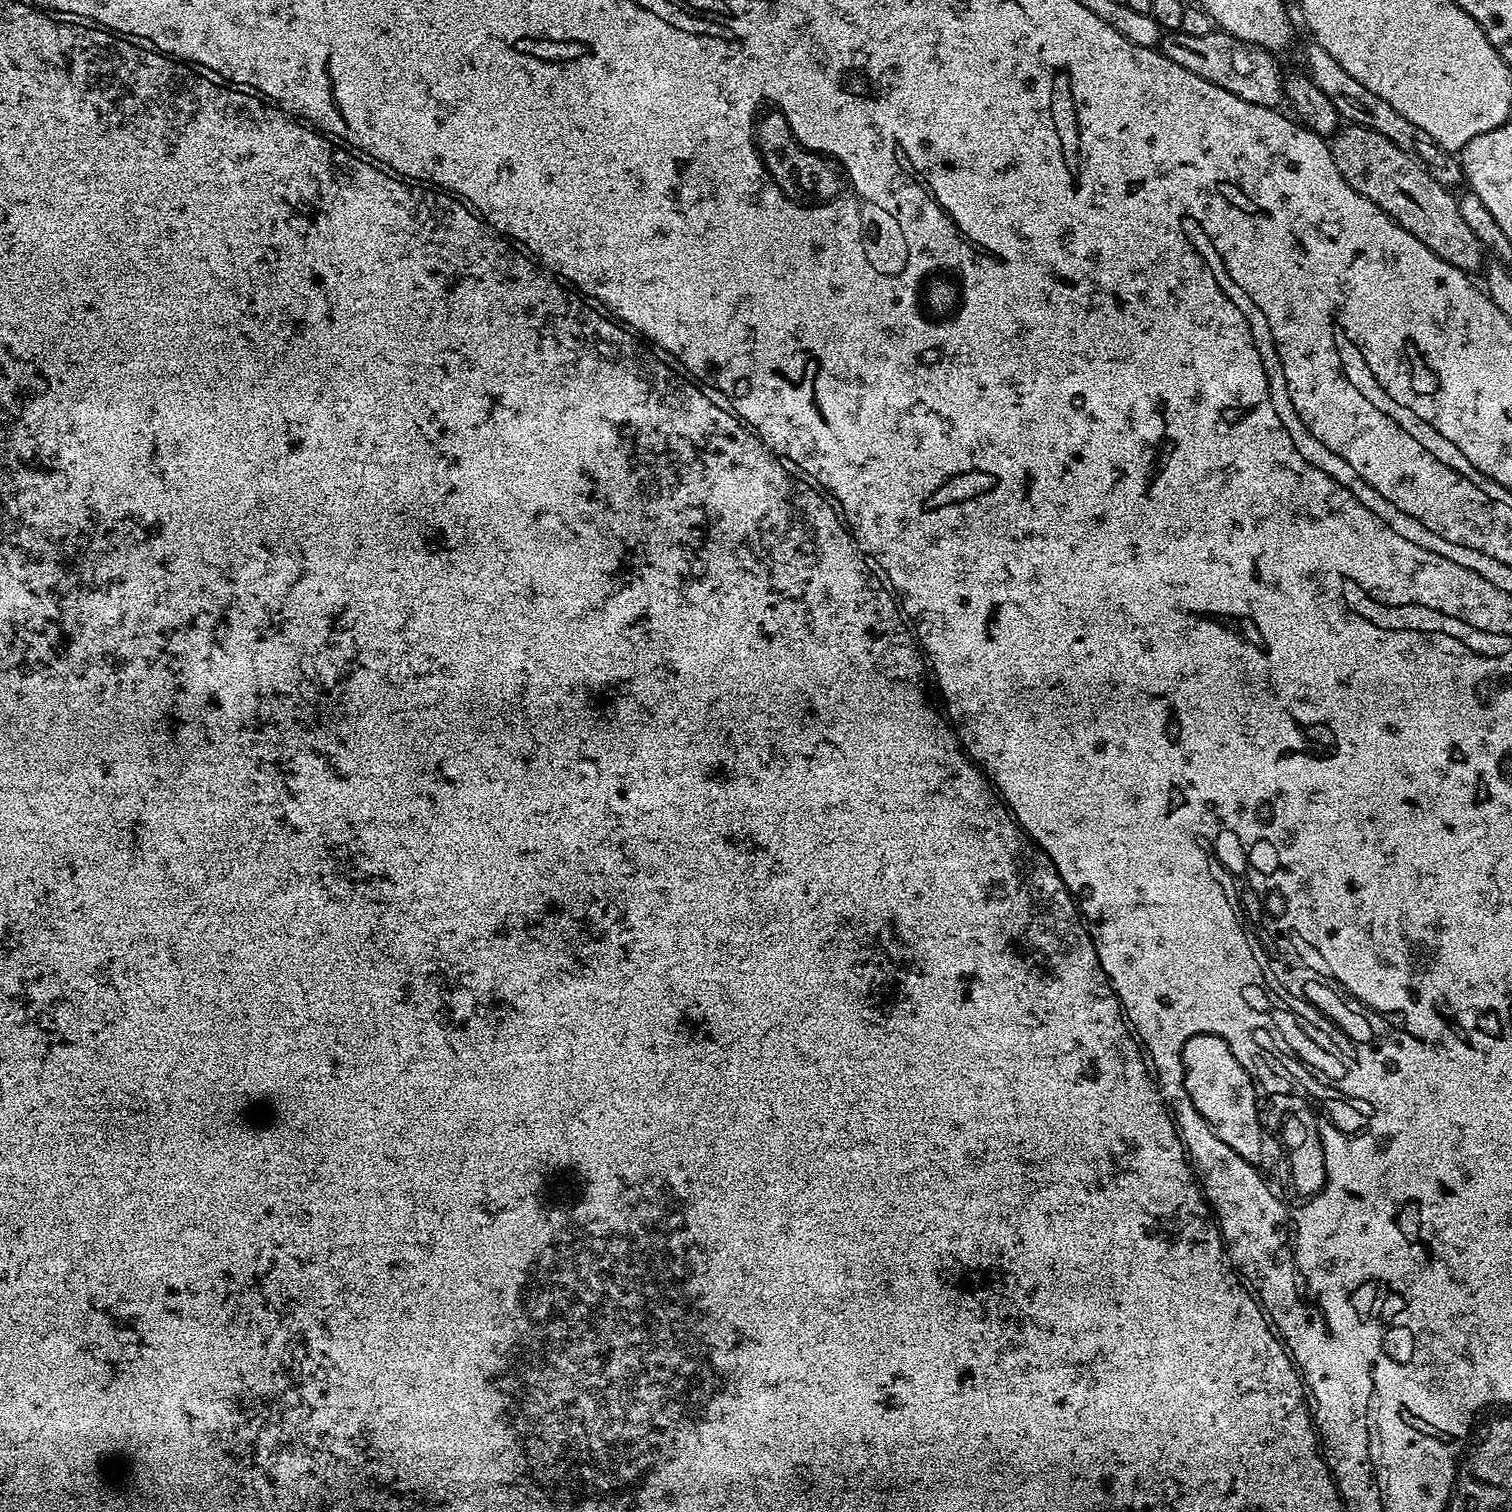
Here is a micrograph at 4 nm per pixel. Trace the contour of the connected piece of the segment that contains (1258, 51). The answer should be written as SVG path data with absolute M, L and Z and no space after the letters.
M1172 30L1167 34L1161 35L1158 51L1170 62L1178 62L1178 66L1186 66L1190 74L1198 74L1198 78L1206 78L1206 82L1214 82L1214 86L1222 86L1222 90L1230 90L1230 94L1238 94L1242 102L1254 102L1258 106L1279 109L1285 99L1284 81L1285 73L1280 73L1280 68L1272 58L1273 53L1267 48L1259 48L1257 44L1252 44L1248 40L1234 38L1228 32L1213 30L1201 37L1186 34L1181 30Z

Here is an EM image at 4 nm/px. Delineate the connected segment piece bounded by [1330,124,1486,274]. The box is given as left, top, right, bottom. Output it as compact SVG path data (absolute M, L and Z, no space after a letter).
M1360 124L1341 127L1331 137L1330 147L1342 178L1350 182L1355 192L1374 202L1374 206L1382 209L1395 224L1414 234L1422 246L1465 274L1476 274L1480 267L1480 271L1485 267L1486 250L1478 242L1474 230L1466 226L1459 199L1451 196L1448 193L1451 191L1439 184L1415 156L1390 142L1390 138L1378 134L1378 130Z

